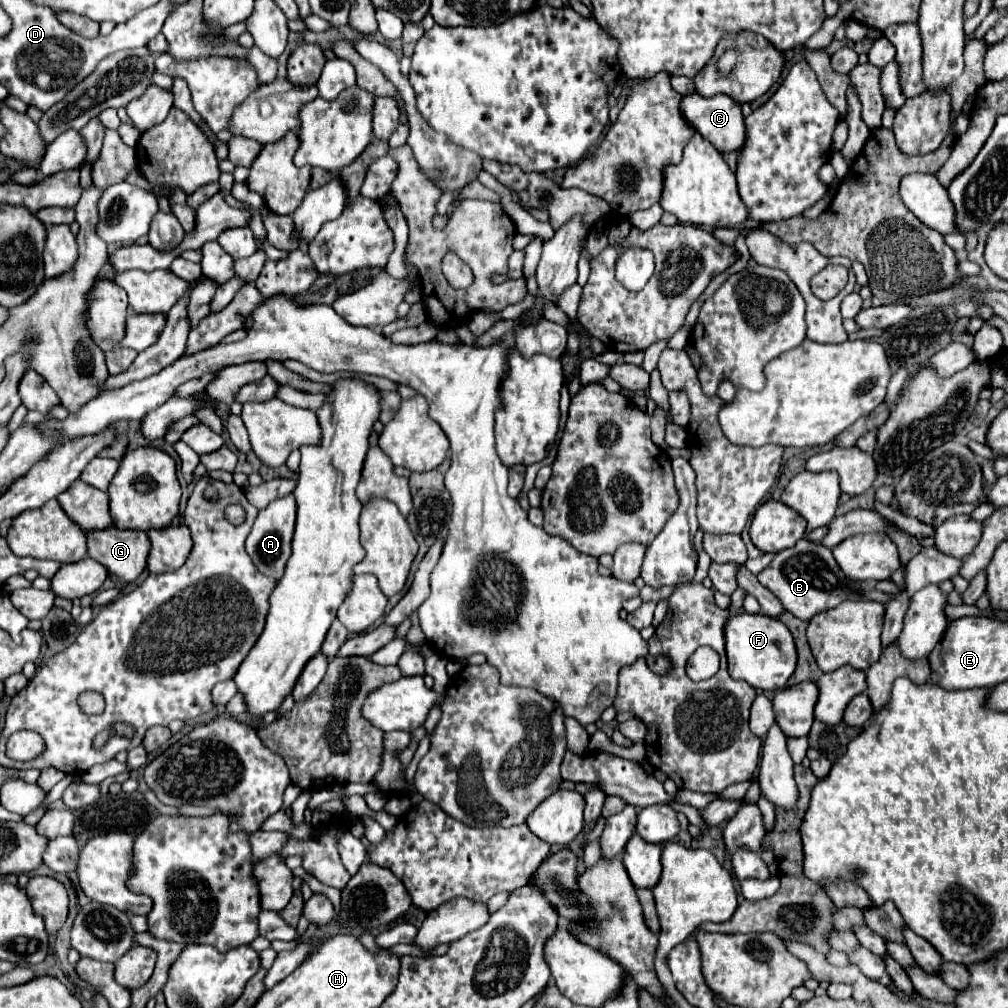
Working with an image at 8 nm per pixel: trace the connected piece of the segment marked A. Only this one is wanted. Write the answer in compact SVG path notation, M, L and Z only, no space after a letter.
M293 495L281 497L279 501L271 501L269 507L259 511L255 525L247 537L247 553L257 567L259 573L279 581L285 571L285 563L291 557L291 539L293 539L293 527L295 527L295 515L297 515L297 503Z

